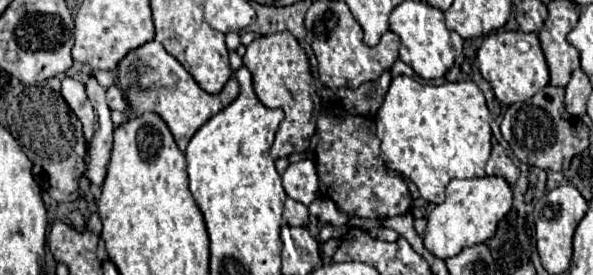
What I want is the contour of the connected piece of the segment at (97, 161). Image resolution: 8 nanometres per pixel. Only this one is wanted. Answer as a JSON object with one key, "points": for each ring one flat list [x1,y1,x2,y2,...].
{"points":[[95,77,87,81,87,93,89,99,95,107,95,135,89,141,89,169,87,169,87,179,101,187,105,173,107,173,107,163,113,147,113,123,111,123,111,109,105,101,105,89,99,87]]}

